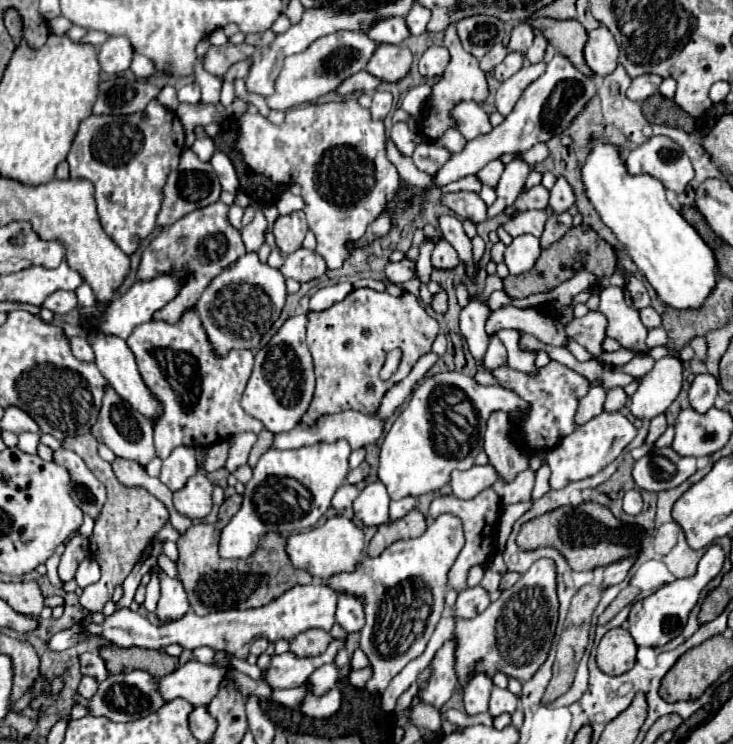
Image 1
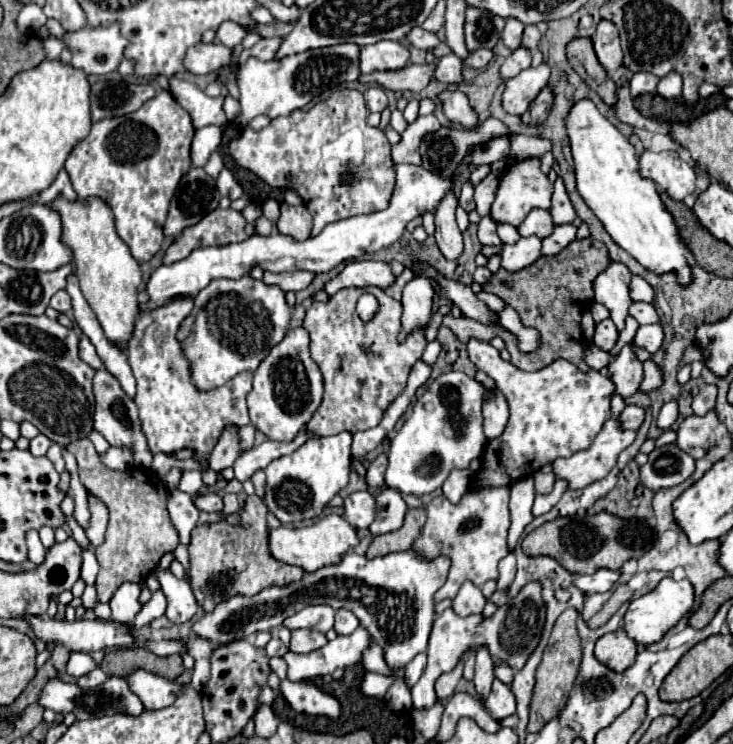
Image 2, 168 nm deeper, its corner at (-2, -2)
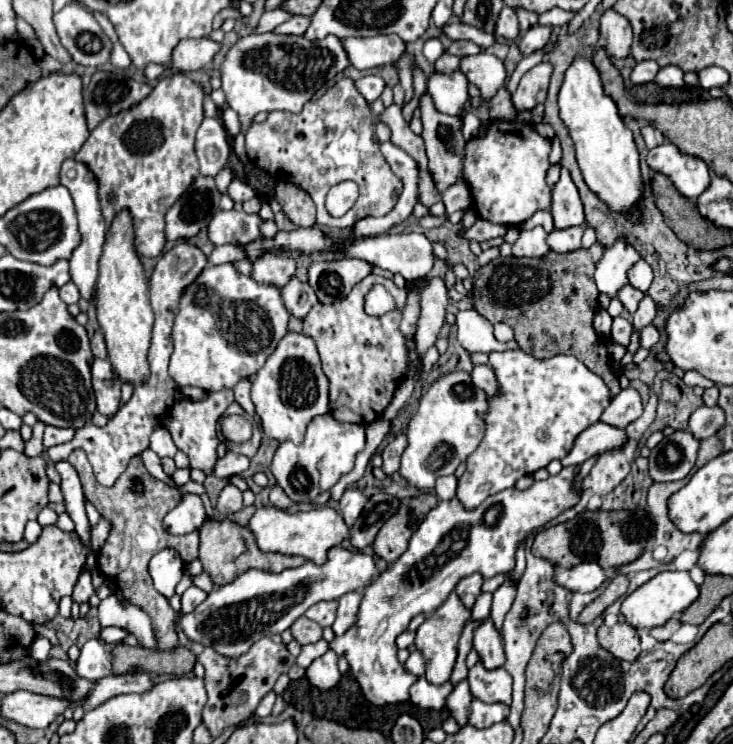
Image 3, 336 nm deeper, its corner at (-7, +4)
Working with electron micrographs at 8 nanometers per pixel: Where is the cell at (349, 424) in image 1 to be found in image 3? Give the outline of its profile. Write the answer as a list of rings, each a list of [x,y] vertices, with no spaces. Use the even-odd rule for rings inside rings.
[[[226,451],[224,457],[220,457],[212,469],[212,475],[218,479],[228,479],[232,475],[244,473],[246,465],[250,465],[250,459],[246,459],[244,455],[238,455],[234,451]]]

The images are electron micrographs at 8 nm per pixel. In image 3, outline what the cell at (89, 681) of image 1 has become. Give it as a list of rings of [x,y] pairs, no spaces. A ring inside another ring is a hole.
[[[98,639],[86,641],[86,645],[80,649],[80,657],[76,661],[76,671],[80,677],[84,677],[88,681],[96,681],[96,679],[112,675],[110,657]]]

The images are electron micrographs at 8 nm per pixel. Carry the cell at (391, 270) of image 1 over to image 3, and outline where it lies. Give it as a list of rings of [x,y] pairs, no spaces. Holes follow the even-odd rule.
[[[360,259],[312,261],[308,267],[308,283],[320,303],[342,301],[352,287],[370,273],[368,263]]]

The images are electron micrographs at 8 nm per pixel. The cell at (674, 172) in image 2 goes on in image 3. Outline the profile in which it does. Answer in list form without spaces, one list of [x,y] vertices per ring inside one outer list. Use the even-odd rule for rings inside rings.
[[[664,141],[648,151],[648,165],[654,171],[664,173],[674,183],[674,187],[688,199],[696,199],[710,185],[708,165],[694,155],[682,153],[670,141]]]

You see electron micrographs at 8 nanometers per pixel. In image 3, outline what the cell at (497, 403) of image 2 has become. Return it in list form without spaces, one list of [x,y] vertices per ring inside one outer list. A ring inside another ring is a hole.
[[[474,365],[472,381],[476,383],[476,387],[486,391],[488,397],[496,395],[496,375],[494,375],[494,371],[488,365]]]

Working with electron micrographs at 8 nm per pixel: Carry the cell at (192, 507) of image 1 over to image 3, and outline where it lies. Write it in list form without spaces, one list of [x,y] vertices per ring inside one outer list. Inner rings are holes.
[[[222,489],[216,507],[220,513],[240,511],[242,509],[242,491],[240,489]]]

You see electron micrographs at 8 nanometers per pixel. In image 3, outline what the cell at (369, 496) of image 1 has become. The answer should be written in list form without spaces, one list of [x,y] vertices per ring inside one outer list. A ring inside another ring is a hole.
[[[346,489],[340,499],[340,515],[344,517],[344,523],[352,527],[352,523],[358,519],[366,503],[366,497],[358,489]]]

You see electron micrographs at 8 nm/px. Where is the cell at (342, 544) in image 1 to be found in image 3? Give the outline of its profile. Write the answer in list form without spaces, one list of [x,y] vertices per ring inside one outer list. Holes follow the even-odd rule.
[[[258,505],[254,515],[250,517],[248,529],[254,533],[256,545],[262,551],[270,551],[270,553],[284,553],[284,555],[300,555],[308,561],[314,561],[316,565],[326,561],[326,553],[330,547],[340,545],[344,539],[348,539],[350,529],[344,523],[344,519],[340,519],[340,513],[334,511],[332,507],[320,507],[320,509],[312,509],[306,513],[288,513],[284,509],[278,507],[262,507]]]

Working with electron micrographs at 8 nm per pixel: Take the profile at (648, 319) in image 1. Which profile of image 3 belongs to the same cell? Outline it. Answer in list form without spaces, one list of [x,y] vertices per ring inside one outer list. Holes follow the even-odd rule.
[[[624,285],[624,287],[616,293],[616,299],[622,301],[622,305],[624,305],[630,313],[636,311],[636,303],[638,303],[642,297],[644,297],[644,293],[642,293],[642,291],[636,291],[632,285]]]

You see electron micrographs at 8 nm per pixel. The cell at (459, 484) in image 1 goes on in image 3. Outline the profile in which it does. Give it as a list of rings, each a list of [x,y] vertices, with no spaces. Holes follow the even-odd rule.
[[[448,475],[448,477],[440,477],[436,479],[436,487],[434,487],[438,499],[442,501],[450,501],[456,495],[456,477]]]

